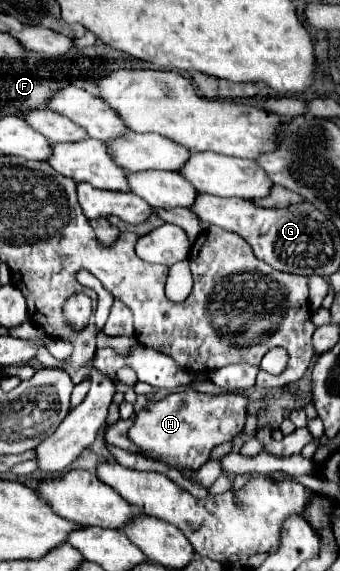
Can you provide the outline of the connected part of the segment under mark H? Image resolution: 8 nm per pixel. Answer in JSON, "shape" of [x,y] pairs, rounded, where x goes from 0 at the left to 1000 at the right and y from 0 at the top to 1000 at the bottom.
{"shape":[[[544,678],[526,688],[503,688],[485,699],[432,709],[409,720],[391,748],[379,751],[379,769],[409,779],[415,793],[468,800],[509,818],[579,821],[609,804],[632,779],[679,772],[715,755],[726,734],[732,692],[721,688],[591,688],[568,678]]]}

